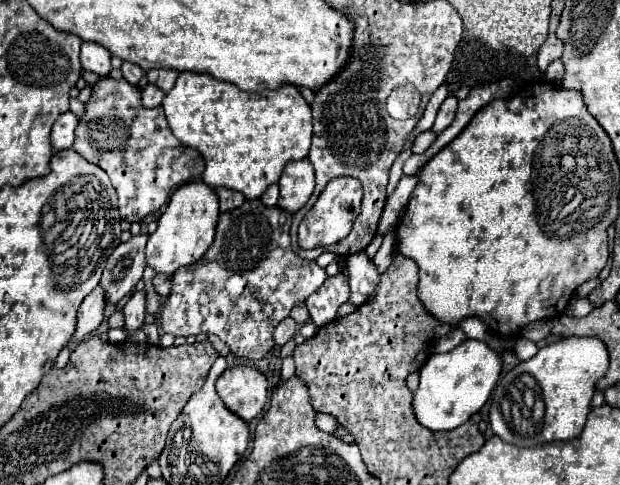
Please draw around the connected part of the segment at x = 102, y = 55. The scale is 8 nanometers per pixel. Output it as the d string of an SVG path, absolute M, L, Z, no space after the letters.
M83 41L81 43L81 65L83 69L105 77L111 71L111 53L99 43Z

